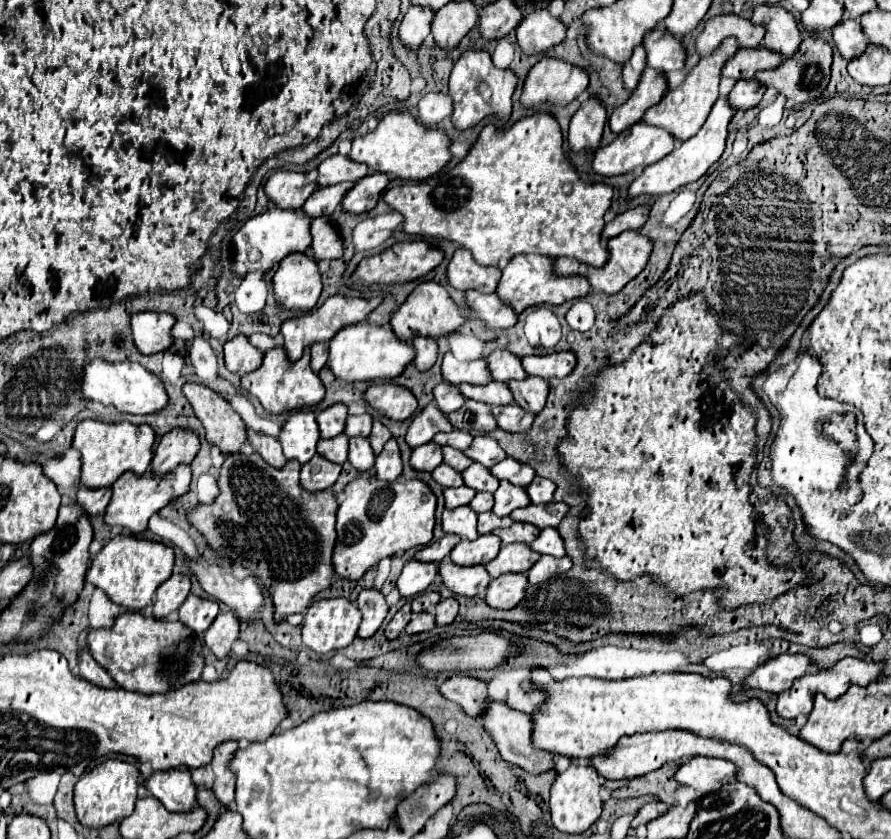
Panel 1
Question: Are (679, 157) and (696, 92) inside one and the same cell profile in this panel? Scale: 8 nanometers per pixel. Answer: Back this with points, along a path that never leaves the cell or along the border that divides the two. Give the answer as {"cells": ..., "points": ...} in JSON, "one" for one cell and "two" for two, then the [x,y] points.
{"cells":"two","points":[[676,142],[685,142],[698,133],[698,130],[702,128],[704,122],[708,119],[710,110],[719,96]]}

